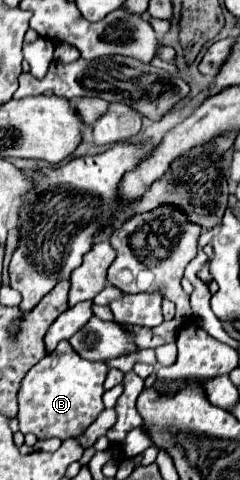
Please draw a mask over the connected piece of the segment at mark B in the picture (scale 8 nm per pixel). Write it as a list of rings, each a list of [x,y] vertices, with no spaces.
[[[67,341],[59,343],[55,351],[43,357],[33,369],[25,375],[21,391],[19,391],[19,431],[33,433],[37,439],[59,437],[71,439],[79,437],[103,411],[103,383],[109,367],[105,363],[85,361],[71,351]]]

